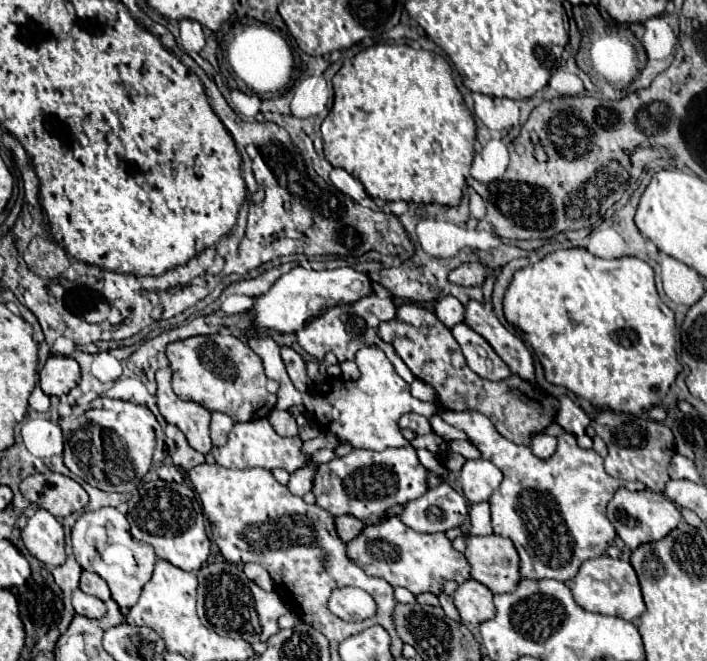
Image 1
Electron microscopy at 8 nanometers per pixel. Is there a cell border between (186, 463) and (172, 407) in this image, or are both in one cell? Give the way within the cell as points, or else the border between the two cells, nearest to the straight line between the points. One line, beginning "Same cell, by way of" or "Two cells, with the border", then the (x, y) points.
Two cells, with the border (169, 424), (176, 425), (183, 432), (183, 435), (187, 437), (189, 445), (191, 445), (193, 449), (196, 449), (199, 453), (202, 453), (205, 456)

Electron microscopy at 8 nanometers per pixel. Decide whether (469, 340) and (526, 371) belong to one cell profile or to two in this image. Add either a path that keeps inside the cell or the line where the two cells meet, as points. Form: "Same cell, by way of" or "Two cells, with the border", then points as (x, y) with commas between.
Two cells, with the border (464, 322), (491, 345), (495, 353), (509, 366), (512, 374)

